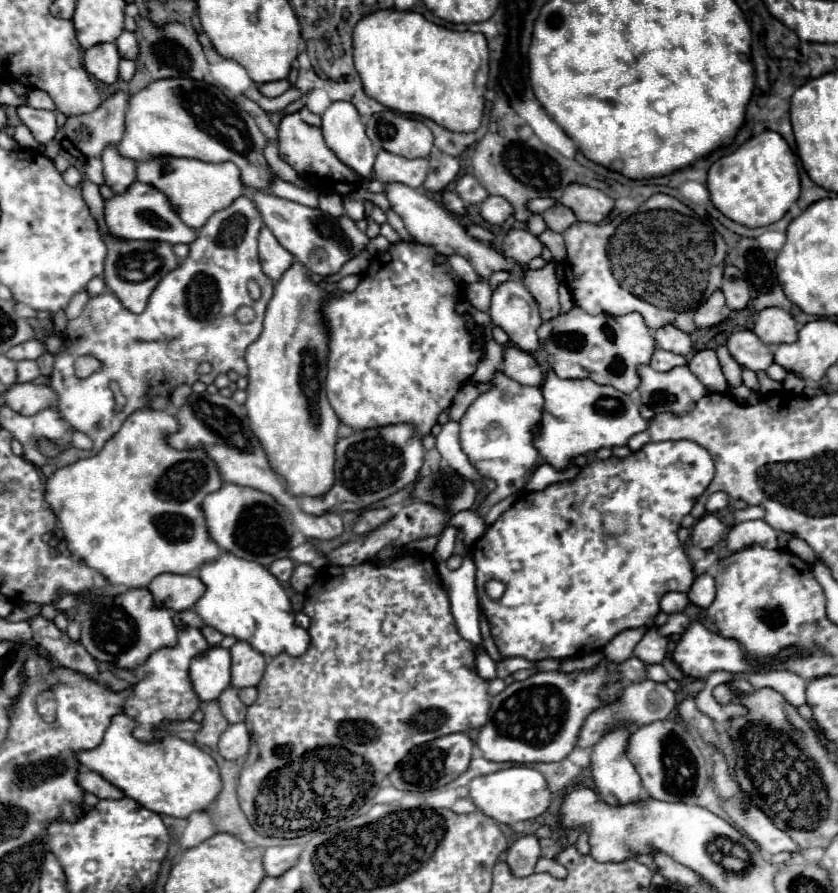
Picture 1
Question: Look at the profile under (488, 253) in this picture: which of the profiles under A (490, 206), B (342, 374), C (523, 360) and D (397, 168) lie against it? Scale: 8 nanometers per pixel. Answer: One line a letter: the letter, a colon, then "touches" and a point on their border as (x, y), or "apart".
A: apart
B: touches (426, 245)
C: apart
D: touches (402, 183)

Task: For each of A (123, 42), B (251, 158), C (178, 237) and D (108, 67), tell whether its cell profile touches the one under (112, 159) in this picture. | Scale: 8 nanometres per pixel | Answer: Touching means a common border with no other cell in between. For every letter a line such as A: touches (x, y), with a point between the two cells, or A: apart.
A: apart
B: touches (124, 155)
C: touches (125, 189)
D: apart

